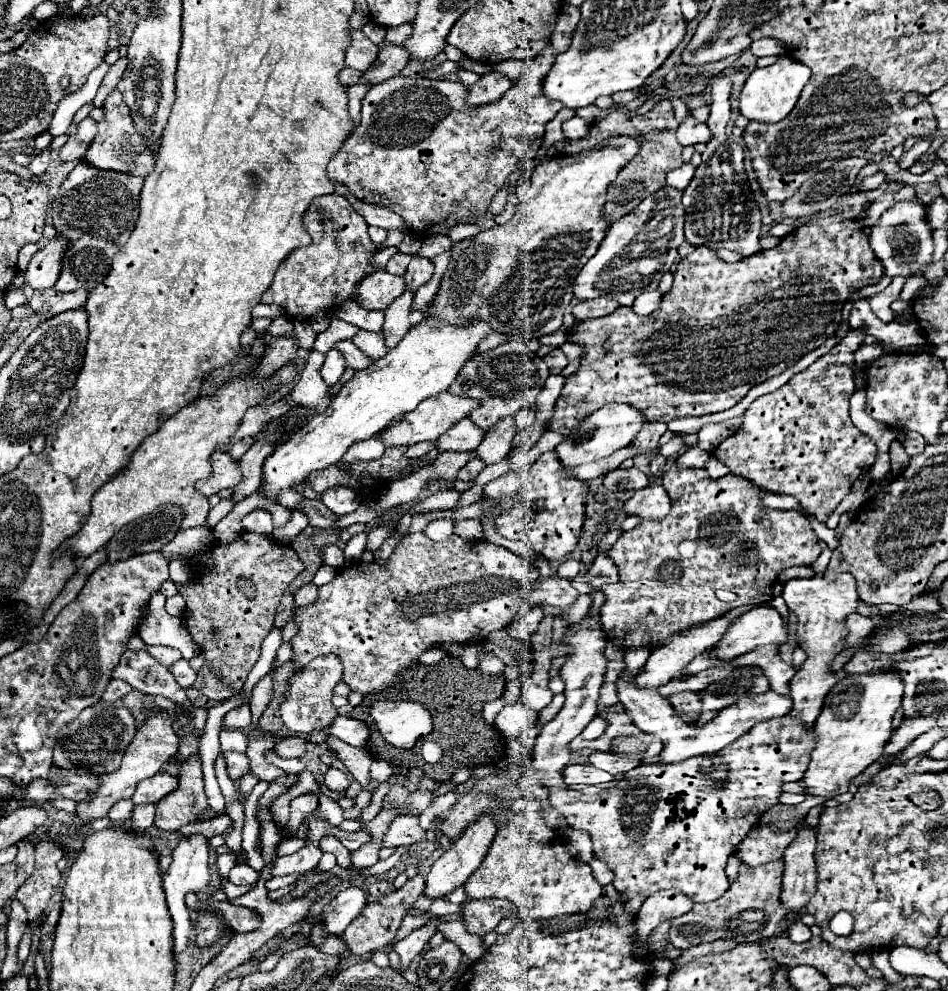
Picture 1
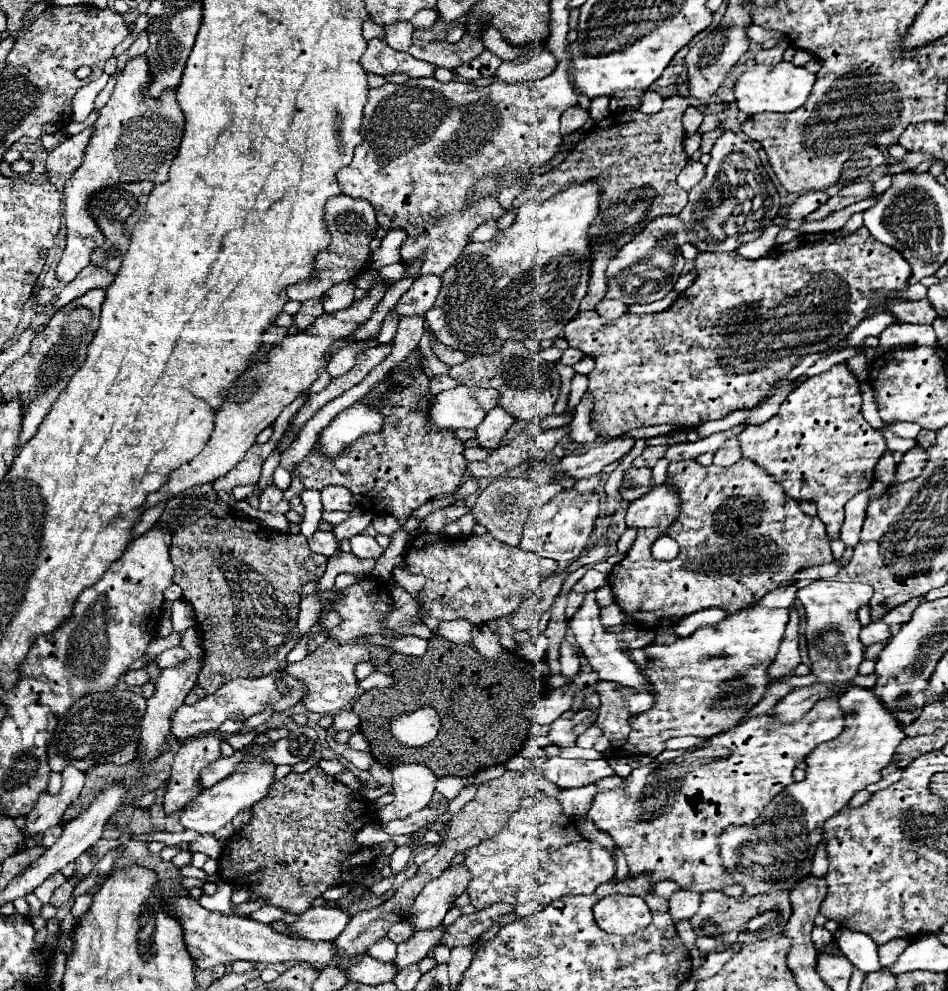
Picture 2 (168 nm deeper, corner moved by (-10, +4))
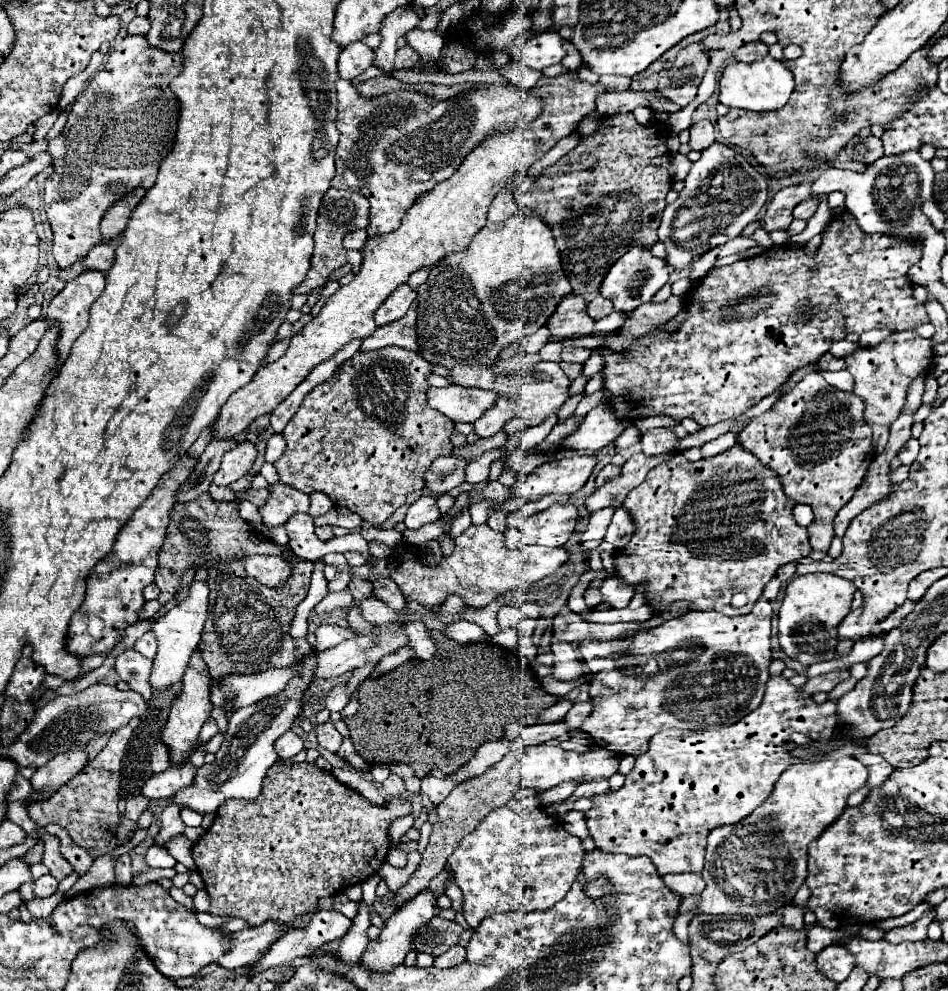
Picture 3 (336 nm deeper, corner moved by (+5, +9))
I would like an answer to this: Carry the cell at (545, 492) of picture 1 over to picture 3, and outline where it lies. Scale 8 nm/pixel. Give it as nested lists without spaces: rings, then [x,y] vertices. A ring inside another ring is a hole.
[[[551,505],[547,511],[533,517],[523,517],[519,511],[509,513],[505,545],[509,549],[521,549],[523,545],[565,545],[573,535],[577,523],[577,507]]]

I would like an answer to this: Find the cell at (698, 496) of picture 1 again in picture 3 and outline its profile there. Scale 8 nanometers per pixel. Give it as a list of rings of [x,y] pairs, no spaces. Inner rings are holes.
[[[739,443],[715,457],[695,463],[689,463],[678,453],[672,460],[651,469],[645,481],[627,495],[623,507],[629,511],[635,529],[629,545],[615,555],[617,575],[635,589],[643,589],[647,605],[655,611],[665,609],[679,599],[687,599],[693,603],[695,611],[719,611],[729,617],[745,615],[747,607],[731,607],[731,597],[735,593],[747,591],[752,599],[747,605],[753,605],[781,565],[799,561],[811,553],[807,529],[799,527],[793,519],[795,505],[797,503],[783,493],[783,485],[775,471],[767,469]]]

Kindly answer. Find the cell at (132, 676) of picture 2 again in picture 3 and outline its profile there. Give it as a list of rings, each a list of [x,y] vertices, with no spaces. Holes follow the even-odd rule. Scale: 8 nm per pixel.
[[[125,649],[121,655],[115,659],[115,671],[119,677],[137,693],[145,695],[145,699],[151,699],[151,685],[149,685],[149,675],[151,675],[151,665],[153,661],[137,653],[135,649]]]

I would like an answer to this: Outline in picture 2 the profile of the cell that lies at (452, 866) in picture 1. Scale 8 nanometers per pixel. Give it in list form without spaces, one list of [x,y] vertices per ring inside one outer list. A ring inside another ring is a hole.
[[[452,864],[444,870],[442,876],[428,882],[418,898],[414,900],[412,914],[408,920],[416,930],[440,926],[448,908],[454,906],[454,900],[466,890],[472,874],[466,864]]]

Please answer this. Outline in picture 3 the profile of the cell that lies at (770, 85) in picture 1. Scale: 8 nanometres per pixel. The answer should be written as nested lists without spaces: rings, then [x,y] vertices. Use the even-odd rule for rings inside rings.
[[[765,57],[753,63],[739,63],[729,61],[723,67],[721,79],[719,79],[719,101],[727,107],[739,107],[747,111],[777,111],[785,107],[793,93],[793,73],[785,69],[785,65],[773,57]]]

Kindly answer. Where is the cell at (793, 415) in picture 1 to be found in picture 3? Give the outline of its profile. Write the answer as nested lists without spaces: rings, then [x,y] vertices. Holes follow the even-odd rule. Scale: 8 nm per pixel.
[[[813,371],[807,373],[793,389],[785,391],[769,413],[751,419],[737,435],[737,441],[745,445],[745,449],[761,457],[761,463],[769,465],[769,469],[781,477],[789,499],[811,505],[815,521],[807,529],[815,551],[829,551],[831,539],[835,537],[833,519],[851,501],[875,457],[873,451],[865,449],[859,451],[861,455],[853,453],[843,459],[843,445],[847,449],[847,443],[841,439],[841,431],[863,425],[863,409],[865,403],[855,393],[831,387],[821,373]]]

